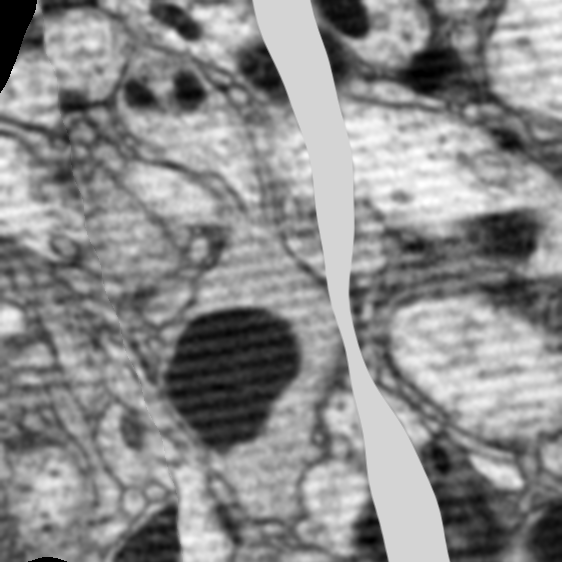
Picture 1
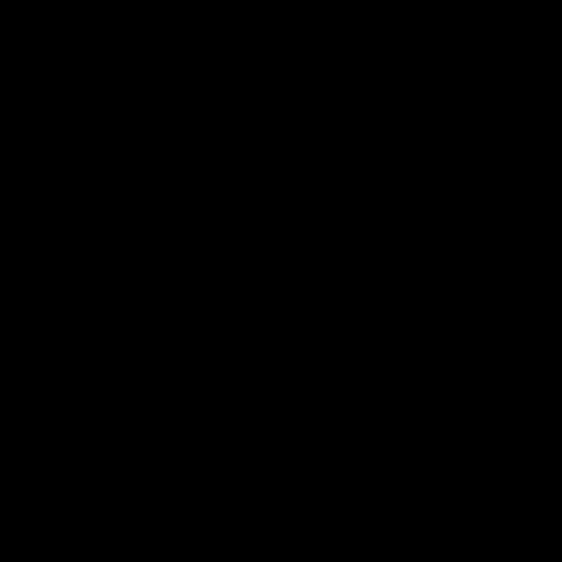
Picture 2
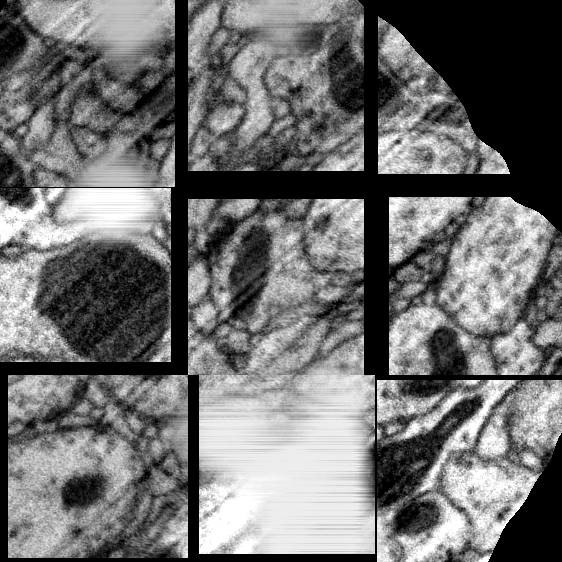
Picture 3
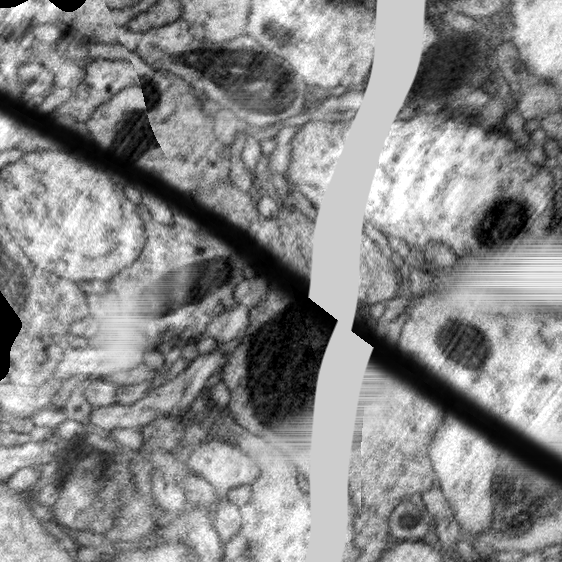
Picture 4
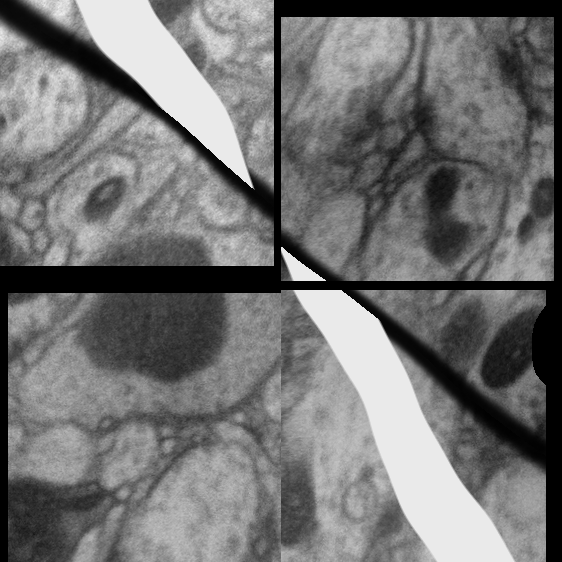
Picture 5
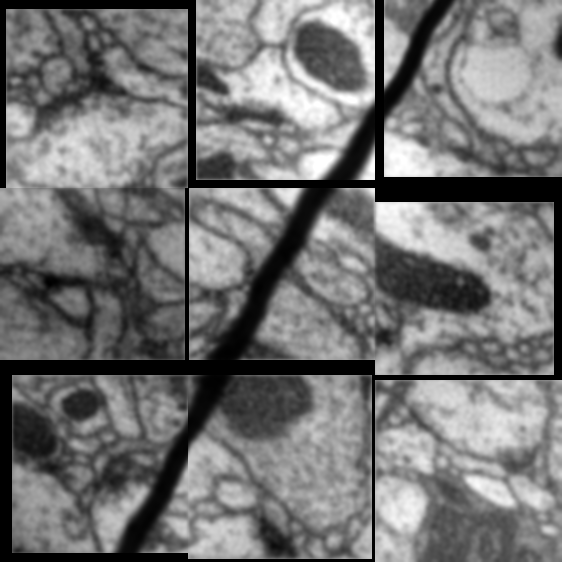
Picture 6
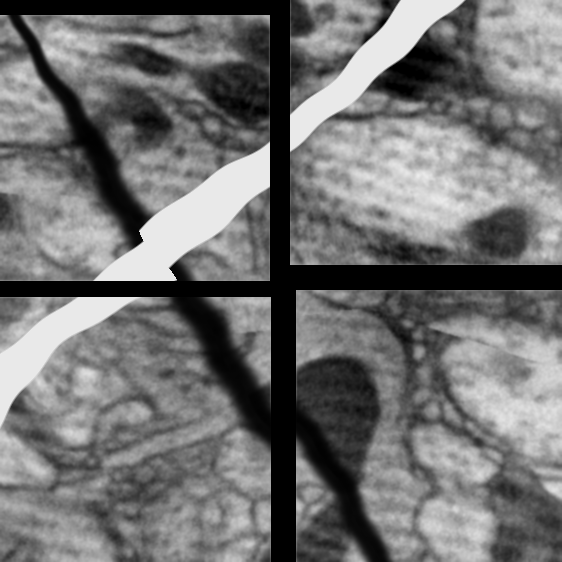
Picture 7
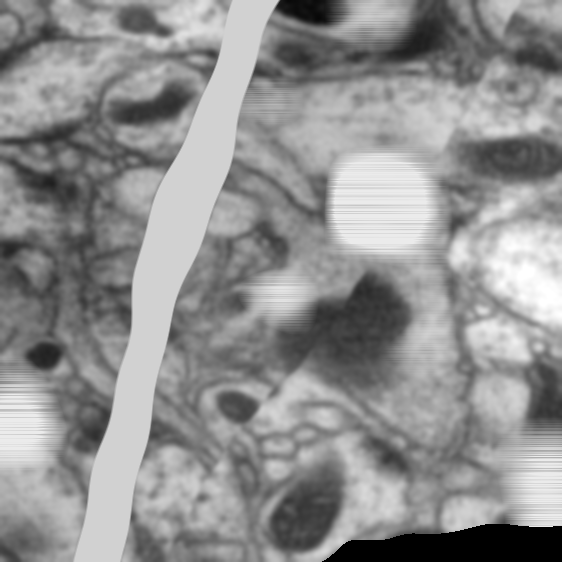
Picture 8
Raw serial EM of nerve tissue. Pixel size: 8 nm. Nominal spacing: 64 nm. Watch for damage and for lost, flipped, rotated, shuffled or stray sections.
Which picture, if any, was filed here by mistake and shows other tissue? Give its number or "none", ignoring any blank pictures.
none

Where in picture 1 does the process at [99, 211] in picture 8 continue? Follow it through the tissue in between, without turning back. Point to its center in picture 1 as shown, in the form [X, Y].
[128, 247]

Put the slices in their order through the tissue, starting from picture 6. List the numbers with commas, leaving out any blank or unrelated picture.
6, 8, 5, 1, 7, 3, 4

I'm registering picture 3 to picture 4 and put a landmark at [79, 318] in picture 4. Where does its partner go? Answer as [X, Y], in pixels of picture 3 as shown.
[293, 140]

